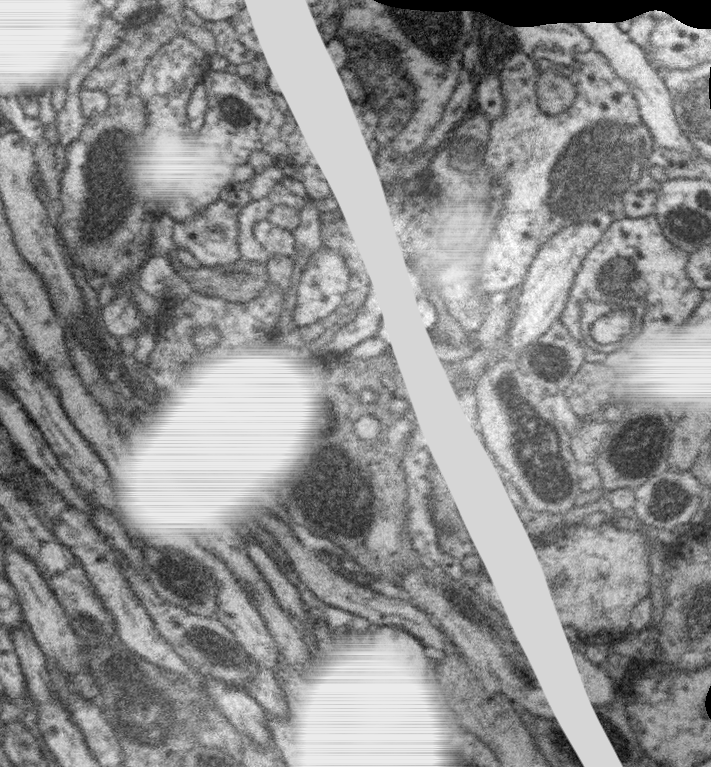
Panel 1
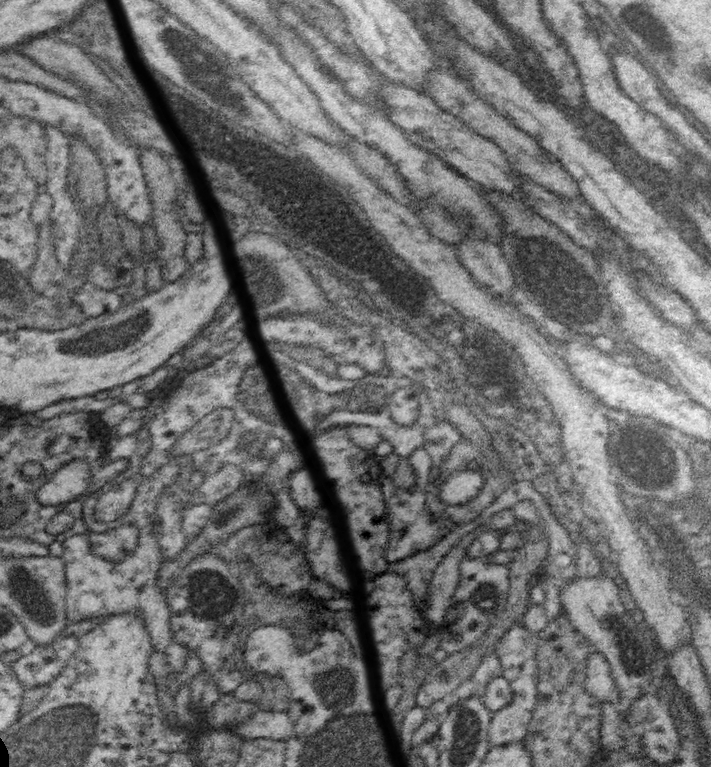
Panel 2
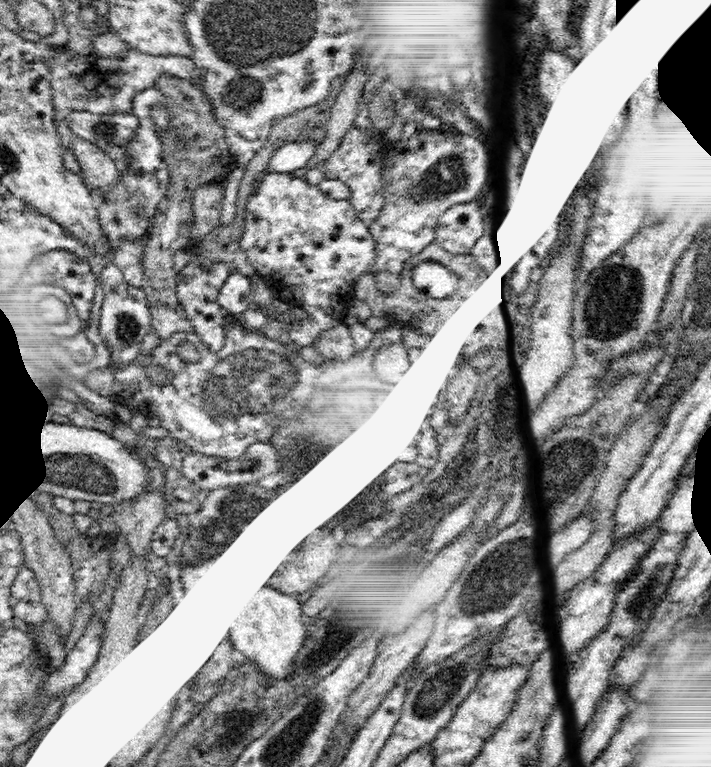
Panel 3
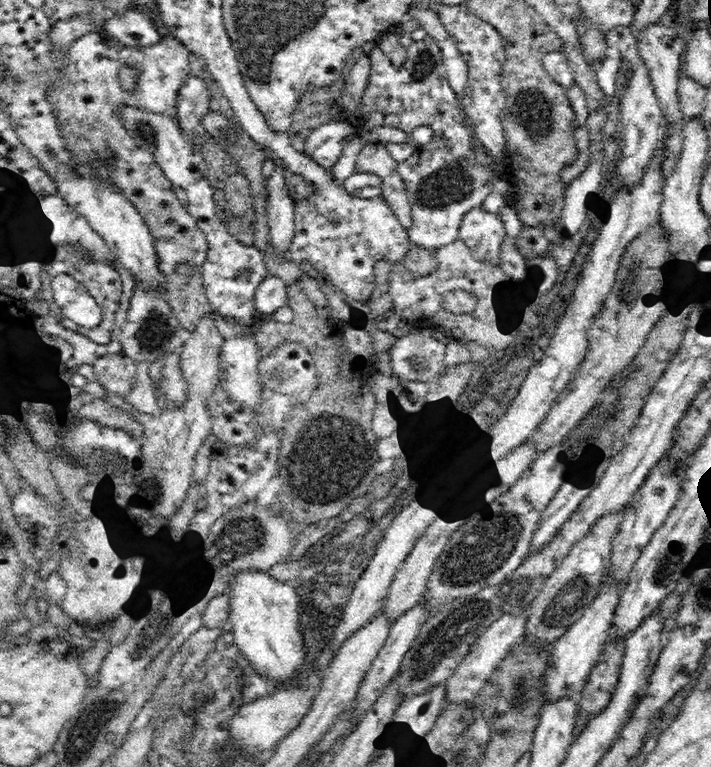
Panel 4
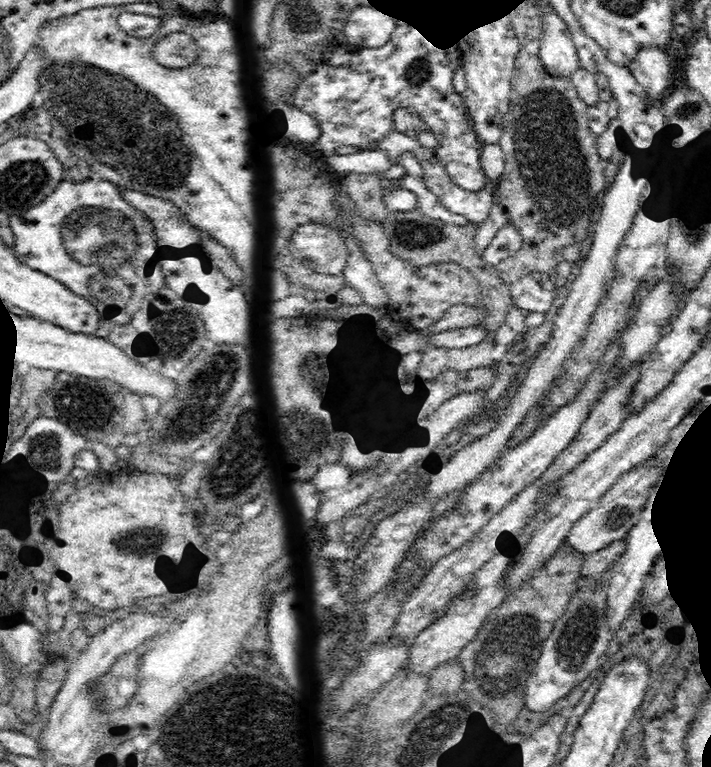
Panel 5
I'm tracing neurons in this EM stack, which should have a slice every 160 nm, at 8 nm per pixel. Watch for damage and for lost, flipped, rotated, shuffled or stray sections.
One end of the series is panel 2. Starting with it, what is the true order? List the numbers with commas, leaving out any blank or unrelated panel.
2, 3, 4, 1, 5

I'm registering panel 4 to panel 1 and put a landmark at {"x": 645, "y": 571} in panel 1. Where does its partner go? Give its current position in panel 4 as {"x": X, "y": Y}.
{"x": 60, "y": 564}

